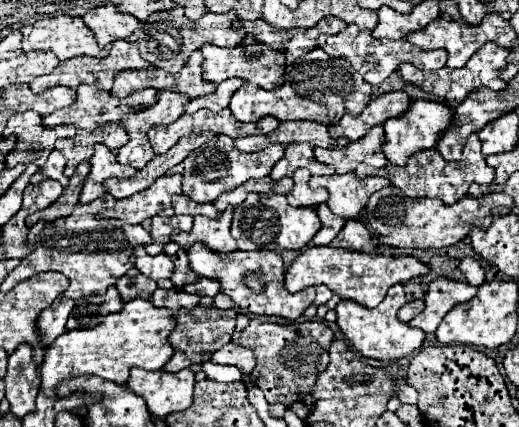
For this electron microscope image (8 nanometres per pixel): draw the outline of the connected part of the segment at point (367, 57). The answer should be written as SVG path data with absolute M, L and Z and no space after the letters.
M350 24L344 32L340 32L336 36L324 34L318 38L318 42L320 42L320 48L324 52L328 52L330 56L348 60L356 68L356 72L360 72L364 76L364 80L372 86L382 84L402 62L410 62L418 70L438 70L442 66L446 66L446 58L448 58L448 52L444 52L444 50L420 50L414 44L410 44L408 40L386 40L386 38L376 40L370 36L368 30L360 32L360 28L354 24Z

